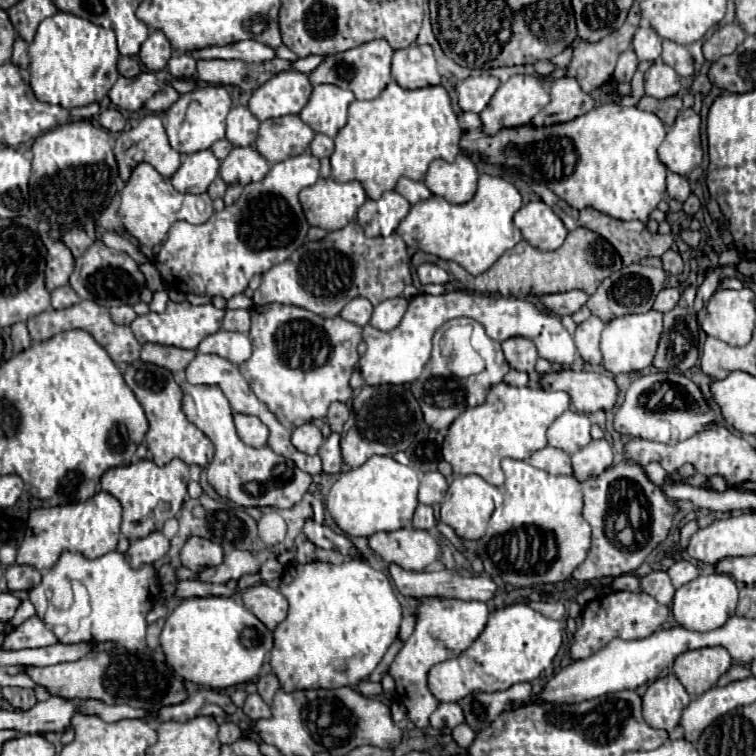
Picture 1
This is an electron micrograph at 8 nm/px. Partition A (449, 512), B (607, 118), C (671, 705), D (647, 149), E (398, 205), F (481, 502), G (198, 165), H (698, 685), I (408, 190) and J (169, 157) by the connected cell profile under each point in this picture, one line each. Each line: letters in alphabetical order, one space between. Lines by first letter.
A F
B D
C
E
G
H
I
J

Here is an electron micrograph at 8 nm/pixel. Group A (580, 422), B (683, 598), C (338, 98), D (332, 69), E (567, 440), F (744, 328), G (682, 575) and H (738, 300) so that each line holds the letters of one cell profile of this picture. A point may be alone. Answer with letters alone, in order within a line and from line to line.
A E
B
C
D
F H
G

